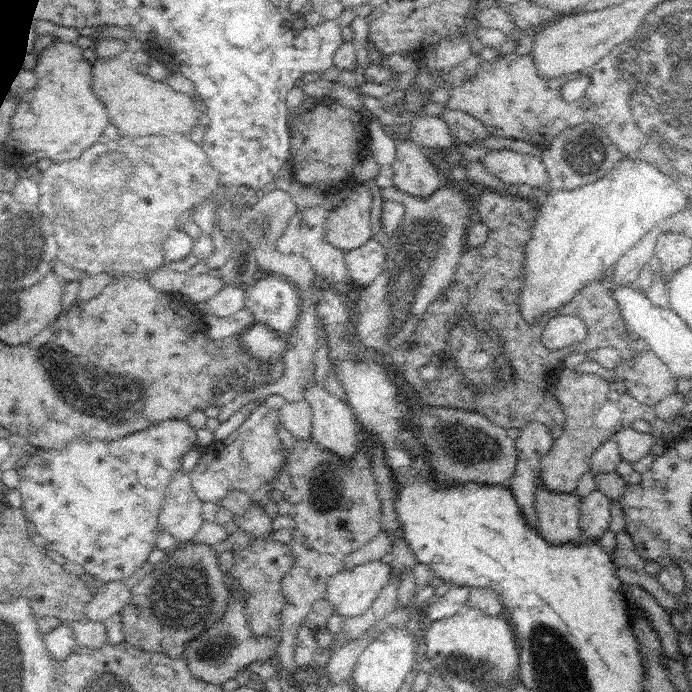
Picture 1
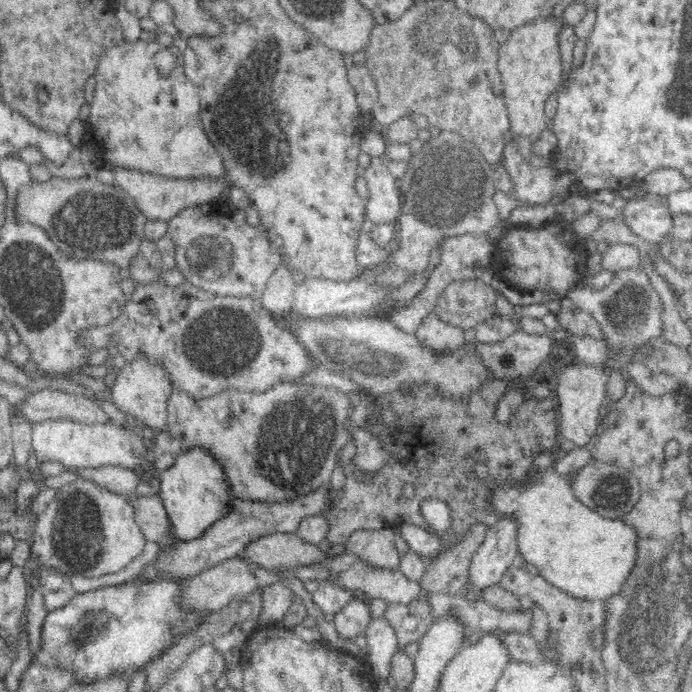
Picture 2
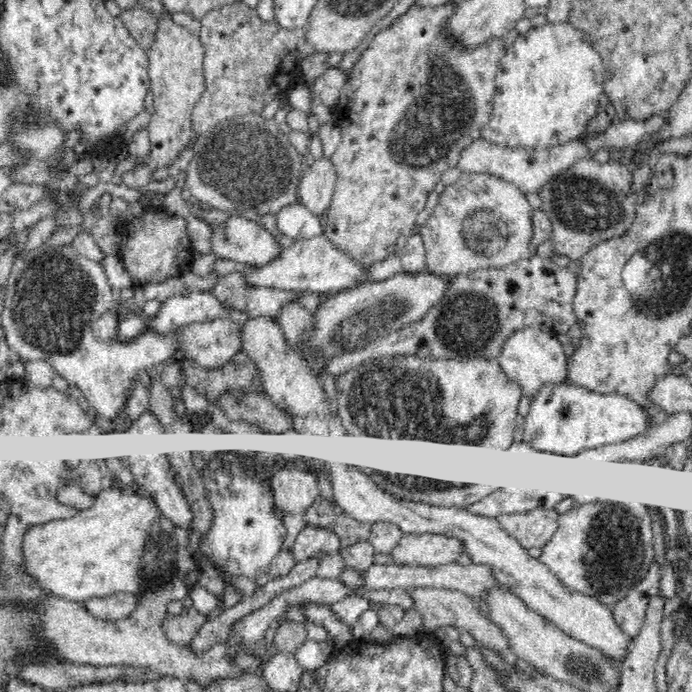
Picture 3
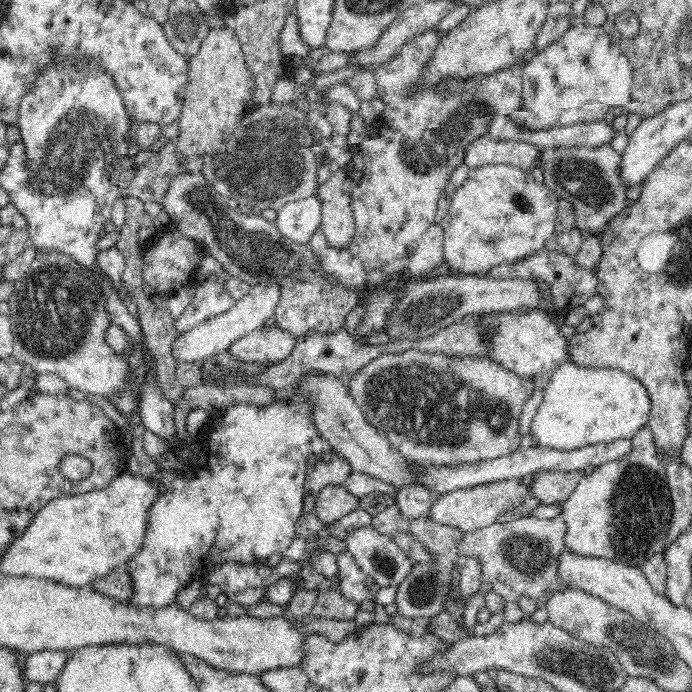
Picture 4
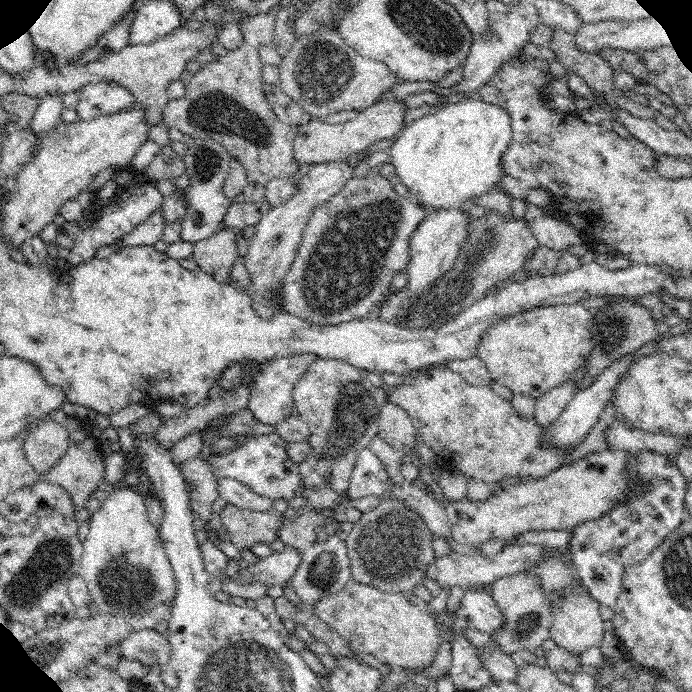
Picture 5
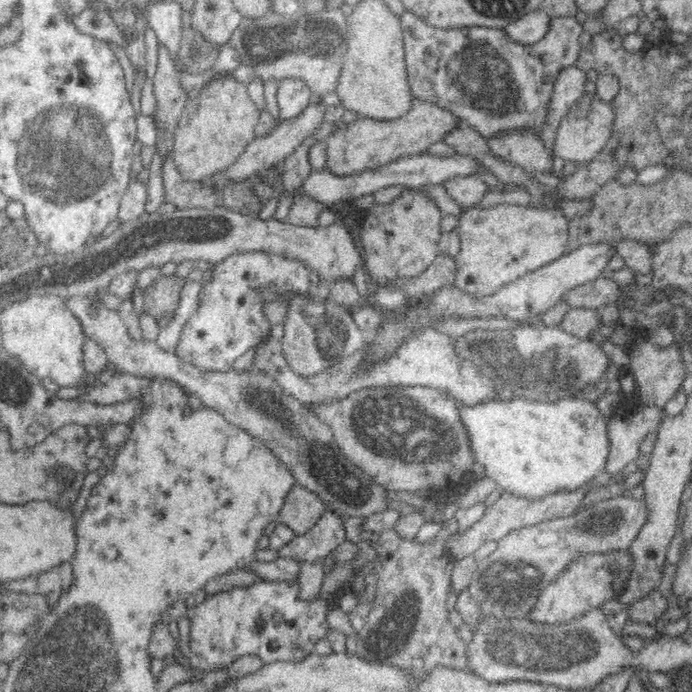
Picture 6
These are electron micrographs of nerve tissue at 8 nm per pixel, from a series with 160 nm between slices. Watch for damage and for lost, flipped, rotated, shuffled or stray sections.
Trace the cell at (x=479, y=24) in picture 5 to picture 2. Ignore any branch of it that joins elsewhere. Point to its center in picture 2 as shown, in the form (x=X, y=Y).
(x=200, y=670)

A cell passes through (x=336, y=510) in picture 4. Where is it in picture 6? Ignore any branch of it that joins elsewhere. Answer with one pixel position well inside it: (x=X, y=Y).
(x=303, y=509)

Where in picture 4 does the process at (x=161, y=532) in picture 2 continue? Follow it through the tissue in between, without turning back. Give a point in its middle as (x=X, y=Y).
(x=550, y=488)

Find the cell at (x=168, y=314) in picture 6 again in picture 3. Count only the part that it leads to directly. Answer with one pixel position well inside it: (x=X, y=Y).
(x=155, y=248)

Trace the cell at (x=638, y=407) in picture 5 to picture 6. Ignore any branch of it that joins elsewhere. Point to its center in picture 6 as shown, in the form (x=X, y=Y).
(x=579, y=138)

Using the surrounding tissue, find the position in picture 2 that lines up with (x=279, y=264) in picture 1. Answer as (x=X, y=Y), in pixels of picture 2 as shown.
(x=420, y=238)

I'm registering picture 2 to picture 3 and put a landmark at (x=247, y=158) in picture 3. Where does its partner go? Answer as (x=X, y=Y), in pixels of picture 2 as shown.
(x=445, y=169)

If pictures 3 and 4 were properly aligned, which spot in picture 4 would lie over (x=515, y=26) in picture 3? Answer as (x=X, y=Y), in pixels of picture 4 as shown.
(x=544, y=25)

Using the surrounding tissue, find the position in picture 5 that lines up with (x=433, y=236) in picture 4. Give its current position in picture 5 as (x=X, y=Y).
(x=464, y=368)

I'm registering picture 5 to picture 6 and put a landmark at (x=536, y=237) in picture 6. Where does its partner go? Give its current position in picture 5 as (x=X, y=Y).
(x=573, y=337)

